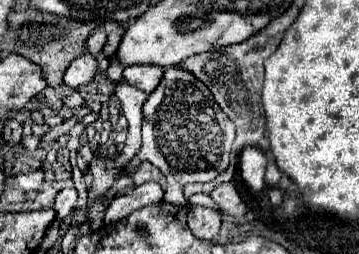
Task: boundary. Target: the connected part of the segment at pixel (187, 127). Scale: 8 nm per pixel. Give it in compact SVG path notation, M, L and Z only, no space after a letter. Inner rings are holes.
M182 66L164 68L164 76L162 76L158 88L144 102L142 112L144 112L142 148L138 152L138 158L152 162L166 176L168 186L166 186L164 200L178 204L178 206L184 206L184 202L182 202L182 186L184 184L188 184L188 182L210 182L220 172L224 172L228 168L230 146L234 142L234 124L222 112L222 108L214 102L212 92L208 88L204 88L204 84L192 72L186 72Z

